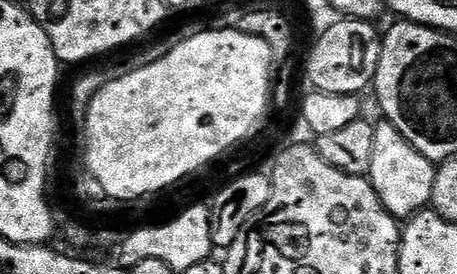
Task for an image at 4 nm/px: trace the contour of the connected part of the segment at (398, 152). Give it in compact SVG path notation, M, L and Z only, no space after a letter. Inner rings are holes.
M387 120L375 123L374 160L370 160L370 179L373 188L378 192L382 204L398 220L407 220L414 214L419 214L432 201L434 192L434 176L436 166L418 148L414 148Z

